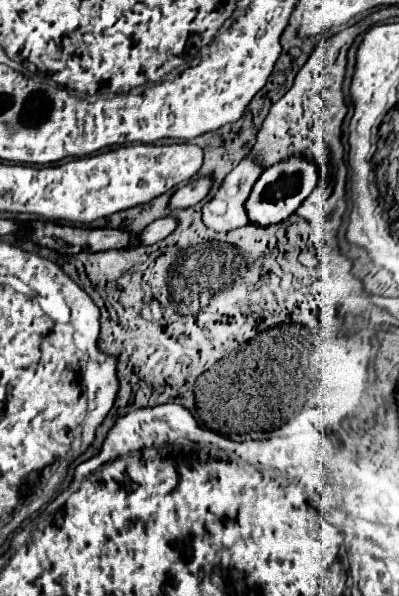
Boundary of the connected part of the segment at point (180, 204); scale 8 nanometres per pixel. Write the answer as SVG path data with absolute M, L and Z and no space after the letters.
M194 179L186 187L180 187L178 191L174 191L174 195L168 201L168 209L170 211L188 209L198 201L202 201L208 191L210 191L210 179Z

